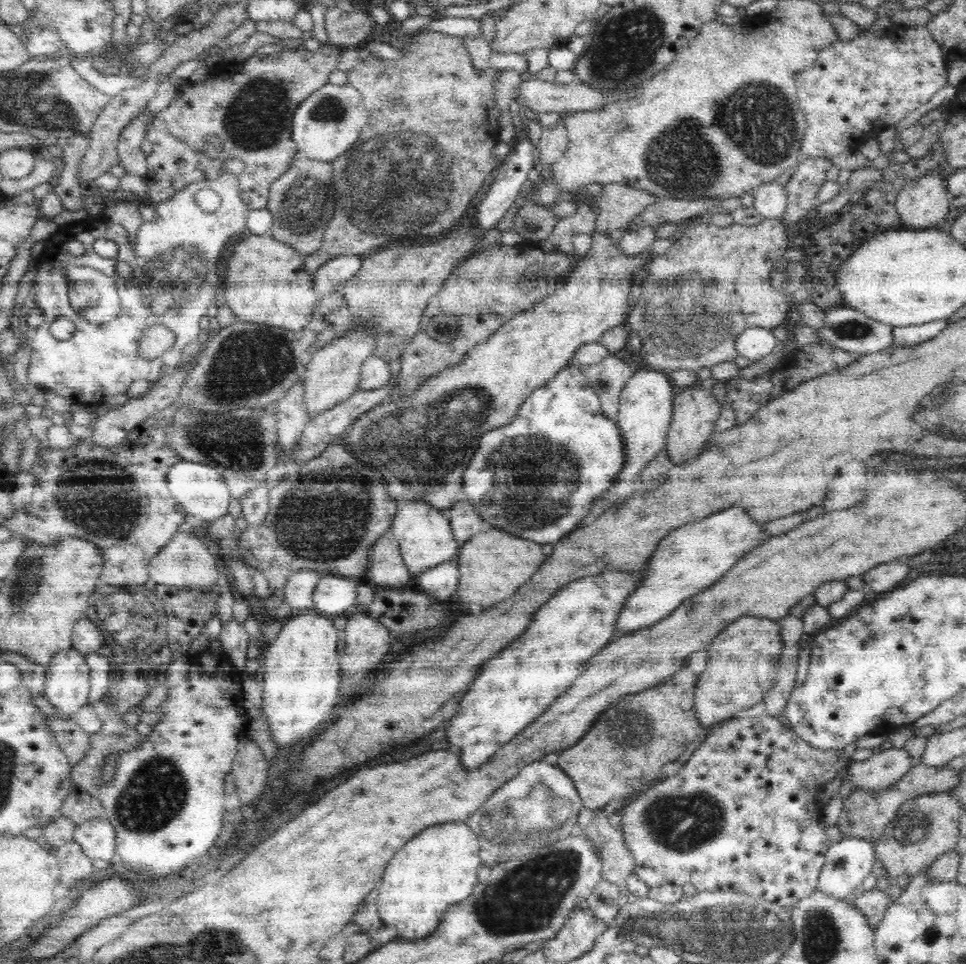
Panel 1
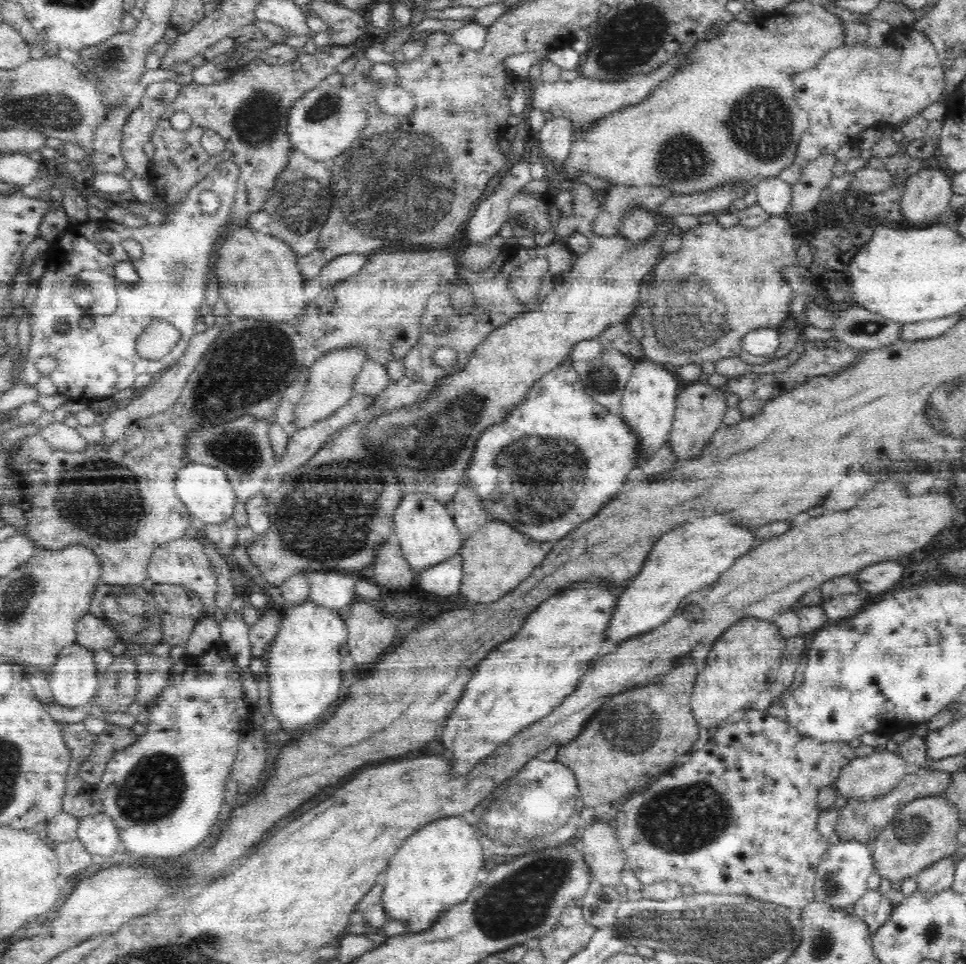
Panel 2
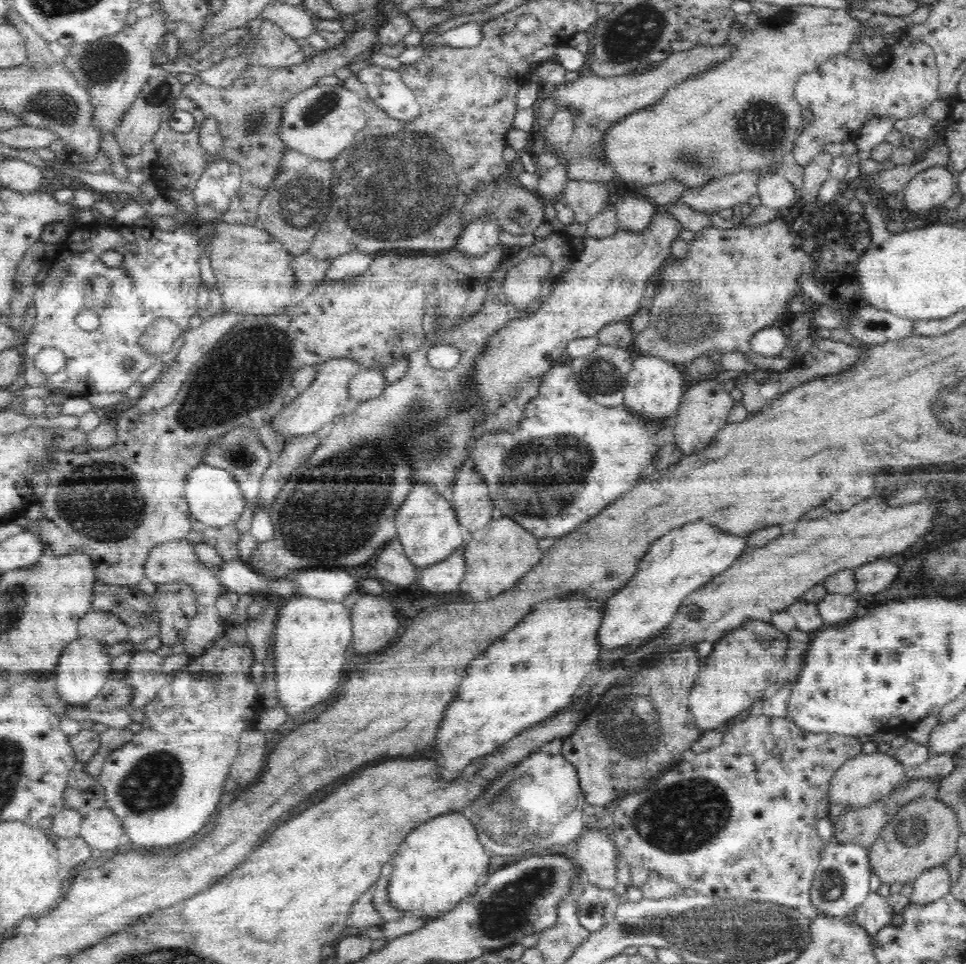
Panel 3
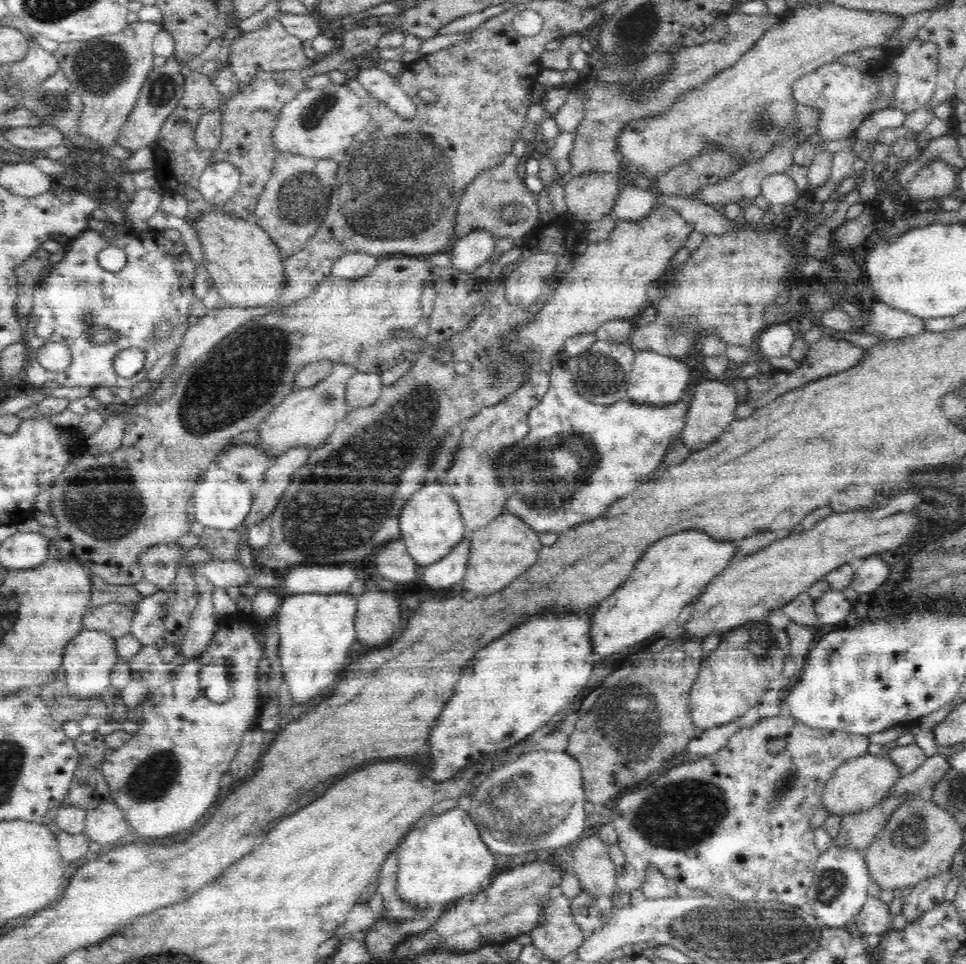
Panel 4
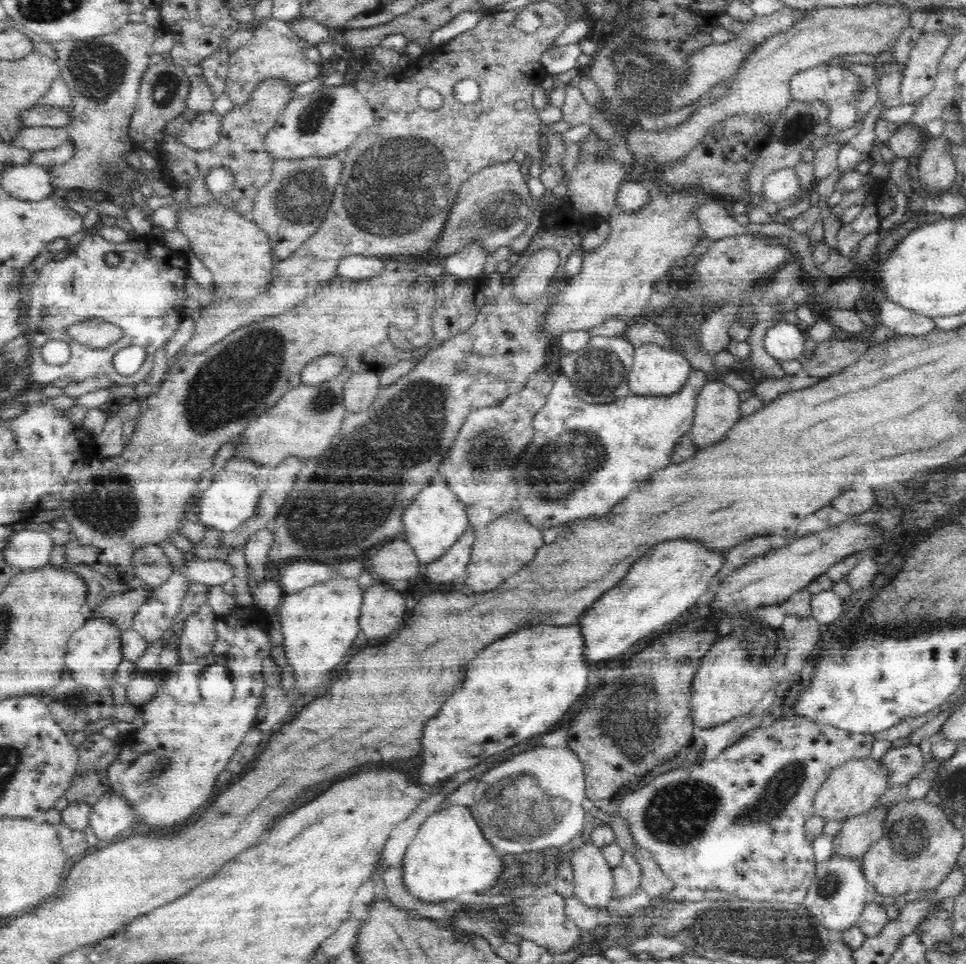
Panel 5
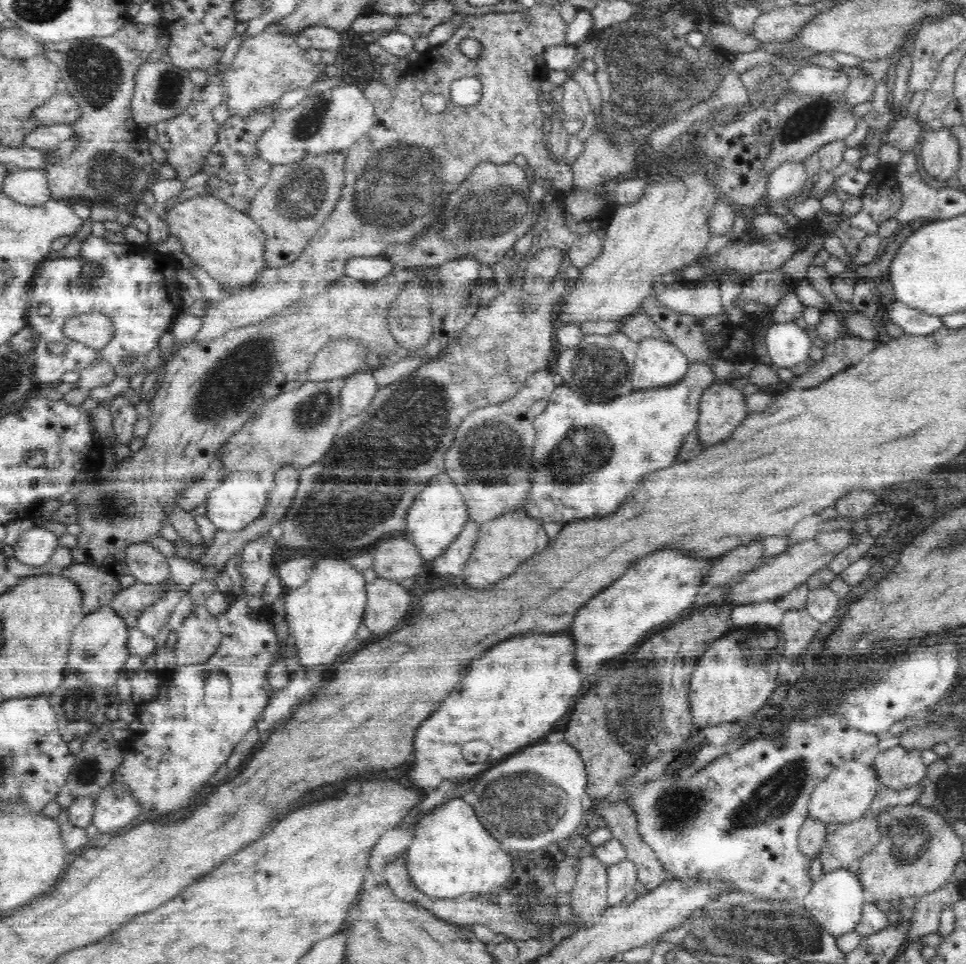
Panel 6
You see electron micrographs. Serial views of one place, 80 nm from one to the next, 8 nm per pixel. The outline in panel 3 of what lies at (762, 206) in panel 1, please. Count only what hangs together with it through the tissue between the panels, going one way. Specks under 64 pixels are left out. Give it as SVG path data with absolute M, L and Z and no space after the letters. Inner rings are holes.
M772 173L758 181L757 195L764 207L781 209L790 206L798 198L798 190L784 177L783 173Z

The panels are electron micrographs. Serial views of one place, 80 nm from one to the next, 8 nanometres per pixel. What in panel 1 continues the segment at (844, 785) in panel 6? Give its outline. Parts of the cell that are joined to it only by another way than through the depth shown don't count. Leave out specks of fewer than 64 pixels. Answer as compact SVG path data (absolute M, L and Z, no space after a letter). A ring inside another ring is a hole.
M901 744L873 754L863 762L851 762L845 769L844 780L852 784L853 790L886 790L903 778L916 763L903 750Z

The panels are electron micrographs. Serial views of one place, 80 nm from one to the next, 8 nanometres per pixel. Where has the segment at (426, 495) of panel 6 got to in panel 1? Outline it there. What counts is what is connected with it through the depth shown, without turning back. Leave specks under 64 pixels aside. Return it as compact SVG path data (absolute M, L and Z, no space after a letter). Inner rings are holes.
M402 502L393 516L393 523L389 530L398 542L399 549L407 569L412 574L419 574L424 570L453 560L459 553L460 545L450 530L450 521L442 510L434 510L427 502Z

